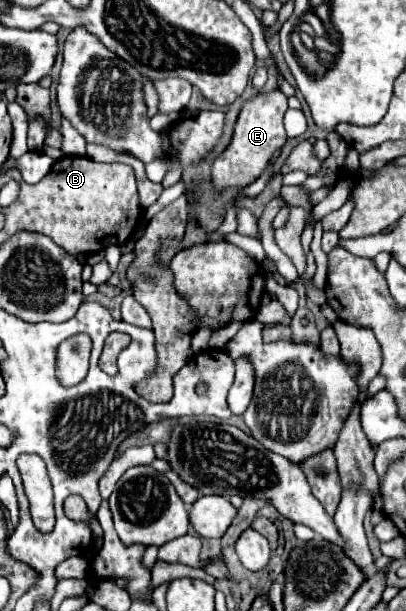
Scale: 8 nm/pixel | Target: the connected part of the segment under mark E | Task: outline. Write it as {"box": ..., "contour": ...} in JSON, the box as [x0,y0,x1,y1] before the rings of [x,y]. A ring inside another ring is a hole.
{"box":[213,88,287,188],"contour":[[[277,88],[269,94],[259,94],[259,100],[249,100],[239,112],[237,126],[229,148],[213,162],[213,182],[217,188],[247,186],[259,178],[271,156],[285,144],[283,114],[287,110],[287,96]]]}

